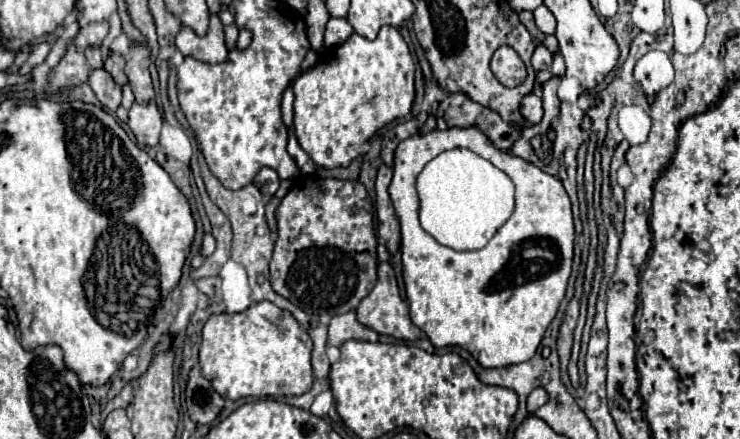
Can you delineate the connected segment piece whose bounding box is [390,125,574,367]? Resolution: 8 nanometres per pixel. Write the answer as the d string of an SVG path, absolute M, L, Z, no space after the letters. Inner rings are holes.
M476 125L464 129L452 127L446 131L434 129L424 135L412 135L398 143L394 151L394 177L390 183L390 197L400 223L404 289L412 323L416 323L418 329L422 329L434 347L448 347L448 345L464 347L478 359L482 367L506 367L528 361L536 353L546 327L552 323L560 307L560 301L564 299L566 285L572 273L572 257L574 257L572 205L560 179L544 173L534 163L528 163L526 159L512 155L510 151L496 149L492 141ZM456 147L468 147L476 151L480 157L488 159L492 165L508 173L508 177L516 185L516 211L480 251L458 253L452 251L450 247L436 243L420 227L416 215L416 187L414 187L416 175L422 171L428 159L434 159L438 153Z

